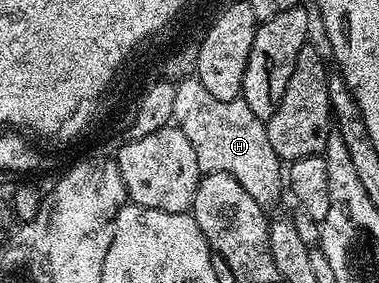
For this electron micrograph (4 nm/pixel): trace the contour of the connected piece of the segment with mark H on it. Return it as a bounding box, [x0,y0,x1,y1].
[173,76,281,208]

